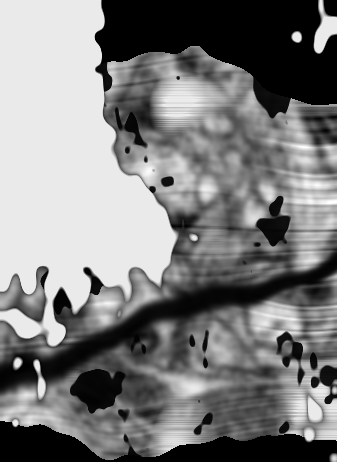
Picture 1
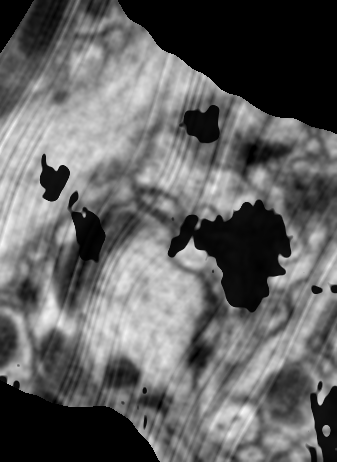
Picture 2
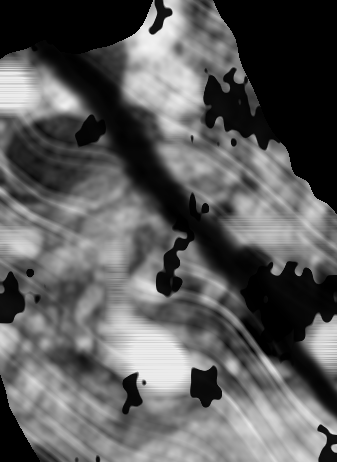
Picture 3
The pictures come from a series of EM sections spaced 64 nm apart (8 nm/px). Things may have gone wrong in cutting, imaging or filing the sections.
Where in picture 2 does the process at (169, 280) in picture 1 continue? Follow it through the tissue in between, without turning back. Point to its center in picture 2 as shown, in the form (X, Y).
(193, 255)

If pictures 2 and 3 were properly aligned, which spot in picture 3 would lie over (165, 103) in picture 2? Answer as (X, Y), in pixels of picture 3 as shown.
(136, 437)

